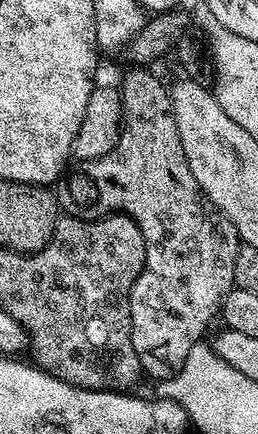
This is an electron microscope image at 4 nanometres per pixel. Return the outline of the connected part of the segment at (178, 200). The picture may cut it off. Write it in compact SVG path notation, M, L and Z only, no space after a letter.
M133 66L128 71L129 73L122 78L121 84L119 83L119 91L121 93L121 118L123 123L121 125L121 137L115 146L115 150L103 154L103 158L76 161L64 173L60 183L56 185L55 199L60 211L67 216L74 216L80 220L99 220L102 216L120 214L130 216L135 222L135 226L139 226L139 230L143 234L143 242L145 243L145 265L135 282L135 286L131 290L131 298L129 299L131 302L131 342L135 346L135 354L139 354L142 373L146 377L154 376L154 381L160 382L171 379L181 369L183 362L187 358L187 354L191 354L191 350L195 345L202 343L204 336L201 335L208 330L209 323L213 319L215 321L218 319L221 303L224 302L225 295L235 286L233 275L235 274L235 254L239 247L239 237L233 228L233 223L205 199L204 192L201 191L200 186L195 182L195 174L191 174L191 166L187 166L187 158L183 154L183 142L179 142L179 130L175 126L173 99L169 96L167 84L164 84L155 73L149 72L153 70L150 70L148 67Z

